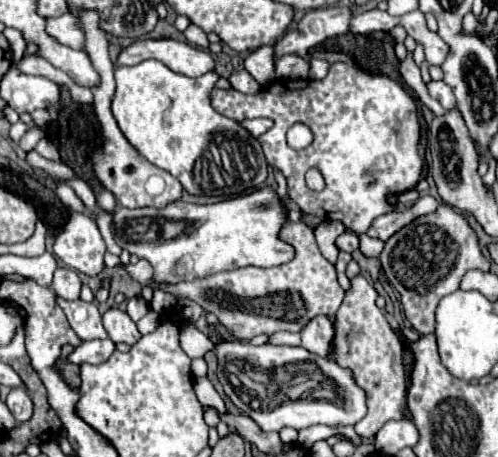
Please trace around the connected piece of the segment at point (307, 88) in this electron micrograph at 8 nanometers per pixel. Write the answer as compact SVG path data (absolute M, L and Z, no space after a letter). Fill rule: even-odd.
M332 63L328 69L328 75L320 81L276 79L270 85L262 87L256 95L244 95L234 89L214 89L210 93L210 103L214 111L238 123L254 117L268 117L274 121L274 127L258 137L264 149L264 155L268 163L286 177L290 199L304 213L314 215L322 221L342 221L346 227L354 229L356 233L366 233L376 217L392 211L392 203L388 203L392 195L410 191L420 181L424 161L418 153L420 121L418 121L416 101L402 85L398 85L396 81L384 75L370 75L358 69L356 65L348 65L348 63ZM294 123L304 123L314 133L314 141L302 151L290 149L286 143L286 131ZM310 167L316 167L324 177L326 187L320 193L306 187L304 175Z

